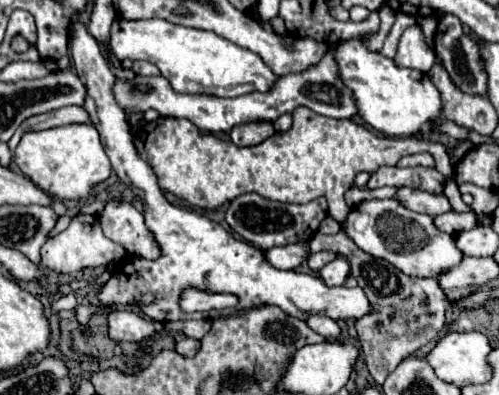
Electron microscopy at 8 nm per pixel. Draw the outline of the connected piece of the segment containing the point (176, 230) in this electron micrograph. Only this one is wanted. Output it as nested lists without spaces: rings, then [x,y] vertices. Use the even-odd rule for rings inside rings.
[[[72,23],[70,55],[78,71],[78,77],[86,87],[86,99],[82,107],[90,115],[90,123],[100,133],[100,139],[106,149],[106,155],[110,157],[112,169],[116,171],[120,181],[126,183],[132,189],[132,193],[140,197],[144,205],[146,225],[154,233],[162,249],[160,259],[154,259],[154,261],[140,259],[140,257],[124,259],[120,267],[112,273],[112,279],[102,287],[98,295],[102,305],[126,307],[126,305],[134,305],[136,295],[154,293],[156,303],[152,303],[152,307],[138,307],[138,309],[144,311],[150,319],[160,321],[160,323],[208,319],[208,317],[210,319],[230,317],[230,315],[236,315],[244,309],[252,309],[258,305],[276,305],[286,315],[292,315],[296,319],[306,319],[310,315],[326,315],[326,317],[332,317],[334,321],[346,321],[346,319],[356,321],[374,311],[362,287],[352,287],[352,289],[344,285],[330,287],[320,277],[312,277],[308,273],[274,269],[272,265],[266,263],[262,251],[254,249],[250,243],[234,239],[228,231],[224,231],[218,223],[206,219],[204,215],[172,205],[164,197],[158,185],[158,177],[154,175],[152,167],[138,155],[132,133],[130,133],[130,125],[126,121],[126,113],[114,97],[112,87],[116,83],[116,77],[108,69],[108,63],[102,57],[98,43],[80,23]],[[190,287],[206,291],[206,293],[236,295],[238,305],[230,309],[212,309],[210,313],[184,313],[180,309],[180,297]]]

